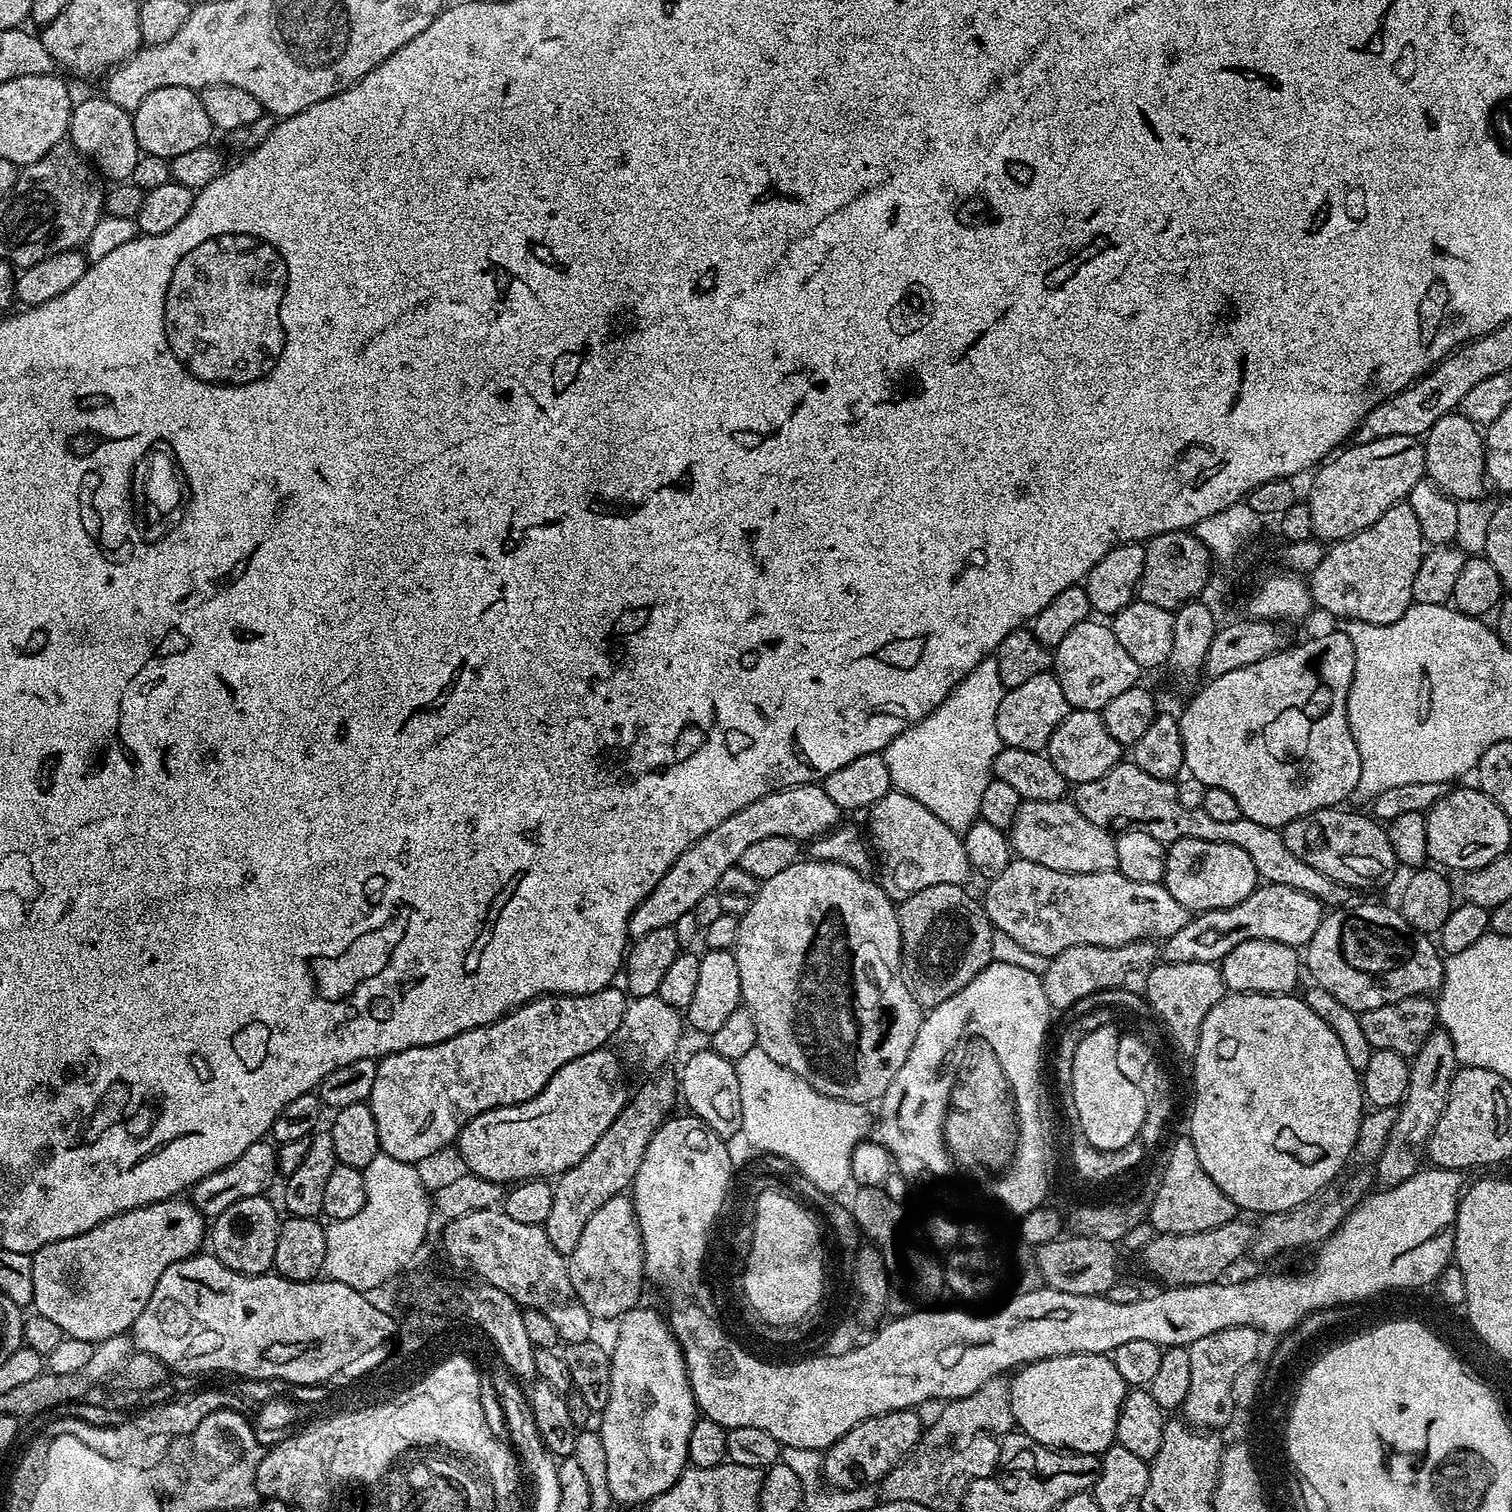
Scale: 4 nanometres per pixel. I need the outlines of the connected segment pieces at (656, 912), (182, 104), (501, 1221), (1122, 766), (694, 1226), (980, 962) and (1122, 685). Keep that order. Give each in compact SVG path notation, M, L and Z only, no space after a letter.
M819 783L799 784L793 788L781 788L754 802L742 806L738 814L730 814L714 830L702 834L698 842L691 844L685 852L662 874L662 878L650 890L650 894L634 910L628 923L629 937L650 934L650 930L673 927L682 914L692 912L701 898L716 890L718 878L725 870L737 867L742 854L761 838L794 838L797 842L811 842L818 836L841 823L842 809L834 806L832 799Z
M162 86L154 94L146 94L132 113L134 138L138 138L141 153L149 152L155 156L171 158L198 150L198 146L209 143L214 129L206 109L202 106L199 91L186 86Z
M499 1207L487 1208L471 1212L465 1216L459 1216L456 1220L448 1220L444 1228L444 1242L442 1242L442 1252L452 1252L452 1260L460 1263L461 1266L468 1266L471 1269L479 1269L480 1274L488 1276L485 1285L490 1288L507 1288L513 1295L519 1295L525 1300L524 1308L532 1308L538 1304L540 1308L540 1296L542 1290L538 1288L540 1284L566 1284L570 1282L568 1273L568 1261L560 1252L556 1252L550 1246L546 1238L543 1227L539 1224L527 1224L526 1222L514 1222Z
M1121 762L1106 770L1102 778L1094 778L1094 782L1075 785L1070 800L1082 814L1082 818L1094 822L1094 826L1109 830L1128 830L1133 826L1160 824L1158 835L1165 846L1187 836L1202 838L1206 842L1233 844L1238 846L1238 850L1250 854L1250 862L1254 862L1254 870L1263 883L1302 890L1304 894L1316 896L1321 904L1332 910L1353 903L1353 889L1339 884L1334 878L1326 878L1326 874L1322 874L1322 870L1314 870L1314 866L1306 866L1306 862L1302 862L1302 858L1297 858L1286 846L1281 829L1262 826L1243 818L1238 822L1218 822L1199 806L1188 809L1180 801L1180 792L1174 785L1172 780L1159 780L1154 778L1154 774L1146 774L1146 770L1134 763Z
M673 1114L650 1138L646 1154L642 1154L642 1166L632 1180L630 1199L638 1225L644 1228L644 1238L648 1251L648 1268L652 1276L661 1284L674 1286L681 1278L692 1277L697 1273L701 1248L704 1246L705 1229L709 1220L719 1208L724 1185L728 1180L728 1161L733 1153L728 1150L725 1137L720 1136L706 1122L691 1114Z
M963 883L926 886L926 890L918 890L918 894L910 894L910 898L899 901L896 909L900 927L902 971L921 1009L936 1008L946 1002L946 998L958 994L962 986L973 980L987 964L993 963L992 923L984 912L983 903L977 897L975 900L964 887Z
M1096 618L1078 622L1062 642L1054 649L1052 668L1058 678L1058 686L1062 686L1062 694L1066 694L1066 702L1072 710L1090 710L1103 713L1106 702L1111 702L1118 694L1137 687L1142 670L1126 654L1126 650L1114 638L1111 627L1107 623L1099 624Z

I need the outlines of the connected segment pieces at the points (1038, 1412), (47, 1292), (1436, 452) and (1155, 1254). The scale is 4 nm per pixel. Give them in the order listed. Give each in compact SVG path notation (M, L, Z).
M1079 1352L1078 1354L1070 1354L1069 1356L1055 1356L1054 1358L1046 1358L1045 1360L1035 1360L1033 1364L1023 1365L1012 1378L1013 1380L1010 1380L1008 1384L1008 1393L1010 1394L1010 1406L1012 1407L1012 1418L1015 1427L1038 1443L1044 1444L1047 1448L1067 1450L1072 1454L1102 1454L1107 1448L1111 1448L1116 1443L1118 1414L1122 1410L1122 1402L1128 1397L1130 1387L1123 1380L1122 1376L1118 1374L1118 1368L1115 1366L1112 1358L1104 1354L1082 1354Z
M188 1198L163 1200L106 1218L98 1226L74 1238L50 1242L31 1253L32 1263L36 1266L40 1266L43 1260L72 1260L72 1264L64 1264L60 1269L41 1267L36 1271L32 1304L38 1315L50 1318L50 1322L55 1322L65 1336L93 1342L123 1336L131 1329L138 1314L146 1310L146 1302L150 1302L150 1294L154 1294L158 1278L166 1274L166 1266L174 1266L174 1262L197 1255L203 1240L205 1243L206 1218Z
M1462 412L1443 415L1432 424L1430 431L1425 433L1422 442L1425 475L1447 496L1458 502L1472 500L1484 490L1483 478L1486 473L1483 437L1479 427Z
M1233 1218L1214 1230L1187 1232L1186 1234L1156 1234L1143 1248L1144 1268L1164 1286L1181 1284L1214 1284L1231 1264L1239 1262L1251 1249L1254 1235L1253 1225L1243 1224Z

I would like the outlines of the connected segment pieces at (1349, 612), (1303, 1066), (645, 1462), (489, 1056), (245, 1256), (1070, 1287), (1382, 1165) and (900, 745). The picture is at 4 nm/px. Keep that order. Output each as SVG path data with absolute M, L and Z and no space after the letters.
M1407 502L1390 506L1378 522L1366 526L1358 534L1345 540L1337 540L1325 551L1318 570L1314 570L1310 577L1312 603L1317 609L1329 612L1332 616L1340 616L1341 621L1357 620L1367 624L1389 624L1398 622L1402 614L1406 614L1408 607L1414 602L1414 574L1418 574L1418 566L1424 560L1426 541L1422 534L1422 526L1418 526L1418 518L1414 510L1410 510Z
M1242 992L1239 994L1226 994L1206 1014L1206 1022L1202 1022L1202 1034L1198 1038L1198 1047L1194 1063L1196 1063L1196 1097L1192 1100L1192 1117L1188 1120L1186 1135L1194 1142L1194 1154L1198 1154L1198 1162L1202 1162L1202 1170L1210 1174L1214 1186L1222 1190L1222 1194L1229 1196L1237 1209L1255 1214L1267 1214L1270 1212L1285 1212L1302 1202L1306 1202L1317 1192L1331 1184L1344 1170L1350 1154L1354 1150L1354 1142L1358 1138L1358 1126L1366 1115L1366 1101L1362 1087L1362 1076L1350 1066L1346 1054L1342 1051L1342 1042L1338 1042L1338 1034L1310 1006L1302 1002L1301 997L1296 994L1287 998L1280 998L1276 1004L1276 1029L1260 1028L1256 1032L1257 1040L1247 1040L1248 1024L1256 1024L1263 1016L1272 1012L1269 1003L1270 997L1261 992Z
M637 1306L619 1317L619 1324L616 1345L610 1348L609 1401L599 1413L598 1431L606 1449L606 1475L613 1501L617 1505L643 1506L658 1494L670 1490L689 1467L690 1430L694 1430L698 1409L688 1381L684 1352L664 1316L655 1308Z
M609 986L589 996L539 996L537 1000L526 1002L520 1008L516 1008L513 1012L509 1012L507 1016L502 1017L501 1020L496 1020L485 1028L466 1030L459 1032L454 1038L443 1040L437 1044L418 1046L380 1057L374 1074L374 1086L370 1090L366 1103L374 1114L374 1126L378 1126L378 1142L380 1143L381 1153L390 1158L398 1158L398 1162L419 1165L420 1160L428 1160L431 1156L438 1155L451 1140L453 1143L466 1126L466 1122L470 1122L478 1114L534 1098L544 1089L546 1082L550 1082L550 1078L554 1078L554 1074L558 1074L558 1070L562 1070L562 1066L566 1066L566 1062L574 1062L574 1058L578 1058L582 1054L593 1052L595 1048L605 1047L609 1043L608 1039L612 1040L617 1035L629 1001L625 989L620 986Z
M267 1195L242 1198L242 1202L234 1202L234 1206L226 1206L226 1210L222 1210L222 1214L218 1214L210 1224L211 1255L219 1258L230 1270L241 1272L244 1276L265 1275L274 1265L274 1250L278 1250L278 1234L282 1216L278 1208L276 1213L275 1206L268 1199Z
M1075 1234L1039 1245L1035 1249L1036 1262L1043 1283L1063 1293L1083 1296L1105 1295L1118 1282L1118 1258L1112 1252L1113 1243L1106 1239Z
M1443 1030L1432 1032L1430 1038L1422 1044L1422 1050L1411 1057L1404 1102L1396 1109L1394 1126L1386 1138L1382 1158L1376 1167L1376 1180L1382 1182L1384 1188L1406 1182L1406 1178L1420 1171L1425 1163L1428 1139L1430 1134L1434 1134L1434 1126L1438 1126L1438 1118L1442 1118L1442 1110L1446 1110L1446 1102L1450 1098L1450 1082L1454 1082L1457 1071L1454 1042L1450 1034Z
M989 658L978 662L970 674L966 674L934 711L916 724L911 724L894 742L884 747L883 757L886 767L890 770L890 778L895 791L917 799L931 814L951 828L965 830L980 815L982 793L986 786L994 779L992 763L1002 747L998 738L998 702L1002 702L1005 694L1002 678L998 678L998 662Z

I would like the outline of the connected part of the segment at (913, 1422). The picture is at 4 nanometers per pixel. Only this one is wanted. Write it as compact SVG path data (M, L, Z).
M919 1411L887 1412L869 1420L863 1420L854 1430L842 1434L823 1453L822 1476L831 1487L866 1488L879 1485L887 1472L892 1472L909 1456L920 1440L922 1423Z

